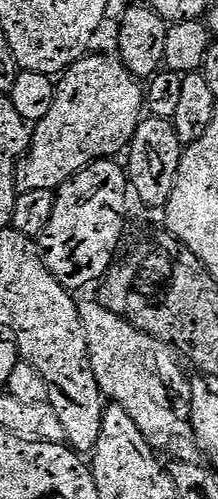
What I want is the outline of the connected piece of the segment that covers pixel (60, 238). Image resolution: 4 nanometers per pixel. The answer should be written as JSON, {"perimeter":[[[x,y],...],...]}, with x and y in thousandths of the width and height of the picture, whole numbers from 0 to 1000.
{"perimeter":[[[514,317],[440,321],[252,383],[239,447],[174,475],[174,495],[206,533],[317,581],[445,567],[463,559],[459,535],[491,539],[528,519],[523,505],[569,461],[587,391],[583,343],[532,327]]]}

